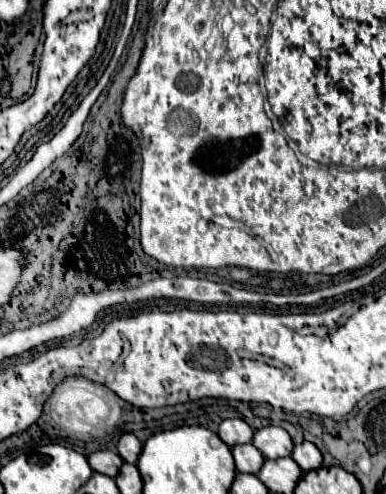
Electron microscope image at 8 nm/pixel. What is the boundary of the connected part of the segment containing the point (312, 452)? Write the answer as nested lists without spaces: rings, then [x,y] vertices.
[[[308,441],[294,447],[292,459],[300,465],[302,471],[312,471],[312,469],[318,469],[322,465],[322,455],[320,455],[318,447],[314,443],[308,443]]]

